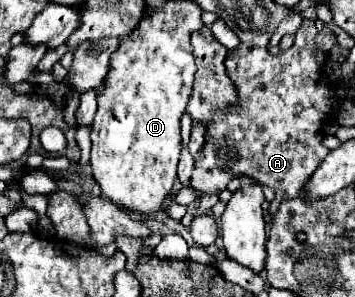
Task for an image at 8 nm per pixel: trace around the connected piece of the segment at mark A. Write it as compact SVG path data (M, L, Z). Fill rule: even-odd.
M305 18L295 34L295 44L289 50L281 52L279 56L271 56L265 48L263 50L257 46L247 48L243 44L239 44L239 48L227 54L225 68L239 88L239 106L235 108L233 114L231 112L217 114L215 122L207 126L203 158L195 162L191 188L205 194L215 194L225 190L233 176L247 174L253 180L261 182L263 186L275 190L275 200L269 206L269 212L273 214L275 210L279 210L283 200L291 200L301 194L303 184L309 180L309 176L315 172L315 168L323 162L323 158L329 152L321 144L321 138L323 122L331 116L333 110L333 88L325 74L327 54L315 46L315 36L317 36L315 24Z

